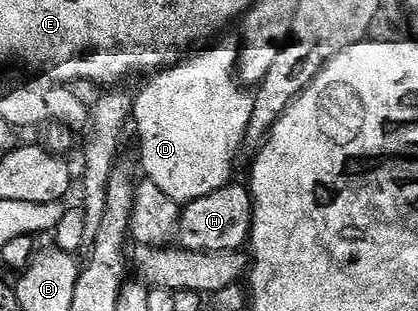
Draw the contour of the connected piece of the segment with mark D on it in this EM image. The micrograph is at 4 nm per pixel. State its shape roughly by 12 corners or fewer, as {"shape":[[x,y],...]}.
{"shape":[[234,41],[136,93],[142,173],[182,206],[230,184],[255,96]]}

